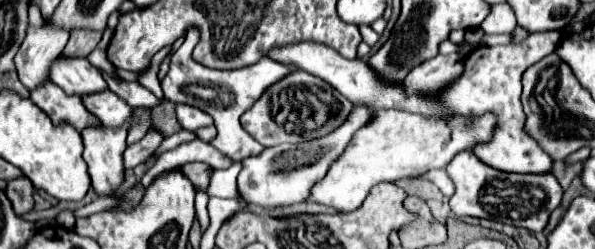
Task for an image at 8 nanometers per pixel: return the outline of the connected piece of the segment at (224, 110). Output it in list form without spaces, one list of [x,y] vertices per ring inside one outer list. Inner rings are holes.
[[[190,28],[184,44],[170,56],[170,70],[164,78],[164,96],[170,102],[196,106],[196,108],[208,112],[214,118],[214,124],[216,124],[216,130],[218,130],[216,138],[210,140],[210,144],[216,150],[220,150],[226,158],[230,158],[232,162],[240,162],[248,156],[260,154],[264,148],[260,144],[256,144],[254,138],[246,130],[240,128],[240,116],[242,116],[244,108],[252,106],[272,82],[278,82],[280,78],[284,78],[284,74],[292,72],[296,68],[280,66],[278,62],[270,62],[268,58],[262,58],[256,64],[240,68],[240,70],[214,70],[214,68],[202,66],[202,64],[192,60],[192,51],[199,38],[199,30]]]

